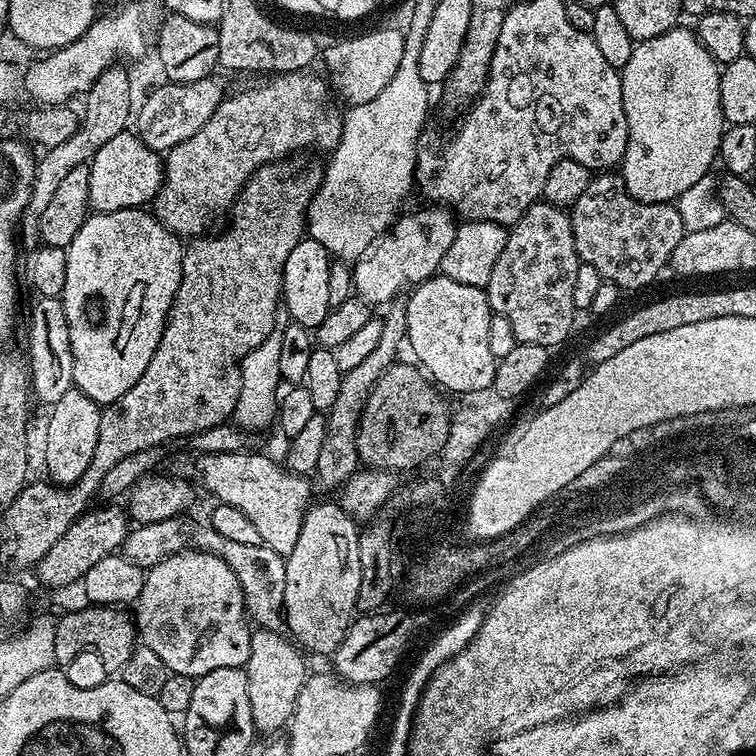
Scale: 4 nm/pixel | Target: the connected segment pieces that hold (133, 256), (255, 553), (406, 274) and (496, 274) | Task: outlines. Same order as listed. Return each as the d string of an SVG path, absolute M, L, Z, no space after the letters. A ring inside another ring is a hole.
M144 208L89 215L78 234L74 234L74 242L70 242L66 250L66 286L62 299L66 326L70 326L70 354L74 362L72 382L86 398L107 406L120 400L122 394L142 378L146 366L150 366L150 358L154 358L154 350L158 350L164 323L182 282L183 257L184 248L176 233ZM120 264L136 272L120 272Z
M181 514L162 519L160 522L133 527L123 542L121 555L124 555L128 561L134 562L139 568L147 570L158 562L185 550L212 553L222 558L226 566L234 571L244 594L245 611L248 612L253 623L257 627L284 632L287 629L283 610L286 588L285 557L261 543L251 546L232 541L231 538L223 537L210 524L202 524L188 518Z
M443 205L428 206L426 210L403 213L393 221L393 225L383 236L353 265L353 287L355 293L369 305L379 306L391 303L405 287L415 286L439 271L441 260L448 245L453 241L458 227L458 220L453 209Z
M537 202L531 204L527 210L522 214L522 218L518 218L518 222L511 225L507 229L508 237L506 238L505 249L502 254L499 254L497 264L493 268L493 273L490 274L490 280L487 284L486 291L488 294L488 304L492 308L493 313L508 323L508 328L512 331L512 340L518 344L537 344L549 350L555 349L555 344L560 344L572 332L572 315L577 315L578 310L574 306L574 281L578 275L578 266L580 265L581 258L576 249L574 242L574 230L572 229L572 217L565 209L554 206L547 202Z

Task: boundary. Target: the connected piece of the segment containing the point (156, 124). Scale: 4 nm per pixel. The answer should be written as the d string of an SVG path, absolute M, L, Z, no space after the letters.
M213 74L206 78L198 78L198 82L173 84L164 82L161 88L156 88L144 100L144 105L139 105L134 116L134 128L142 142L150 146L150 150L167 154L178 142L186 142L186 138L194 138L206 122L210 122L210 114L218 110L224 100L226 87L219 80L219 75Z

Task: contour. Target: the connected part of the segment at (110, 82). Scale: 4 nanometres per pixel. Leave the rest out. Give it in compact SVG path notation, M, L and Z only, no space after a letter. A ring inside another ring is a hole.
M124 66L107 68L102 74L98 74L98 82L90 86L90 90L83 97L82 115L79 117L79 128L68 140L59 143L58 146L47 149L36 162L34 174L34 186L30 194L30 202L26 206L24 215L18 225L18 236L25 249L31 250L37 247L40 235L40 219L46 206L50 206L50 198L54 198L59 184L73 175L77 170L83 169L114 138L122 134L129 127L134 116L134 104L132 108L132 80ZM81 167L81 168L80 168Z

